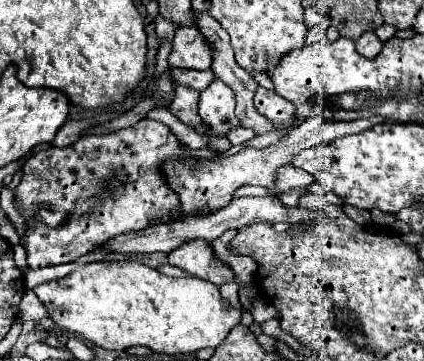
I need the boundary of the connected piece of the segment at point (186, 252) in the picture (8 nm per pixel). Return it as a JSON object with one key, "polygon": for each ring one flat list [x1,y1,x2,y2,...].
{"polygon":[[203,239,185,241,179,249,169,253,169,263,185,269,189,275,207,279,215,285,225,285,235,281,233,269,215,257,213,247]]}

